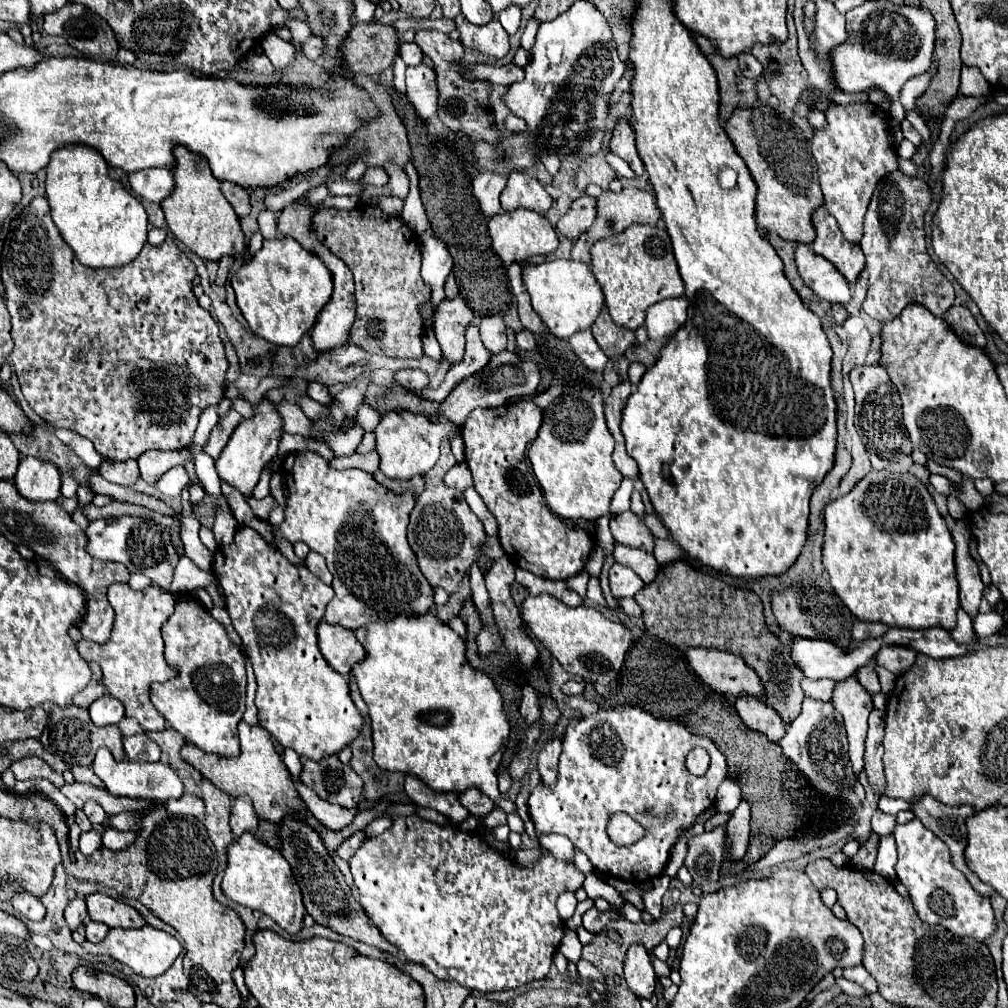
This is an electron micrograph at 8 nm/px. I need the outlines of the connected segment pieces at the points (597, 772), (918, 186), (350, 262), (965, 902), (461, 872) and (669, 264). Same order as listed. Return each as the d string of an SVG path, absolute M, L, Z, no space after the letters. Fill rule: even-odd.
M638 707L598 709L590 717L570 721L562 741L558 781L554 785L536 785L530 793L528 807L538 833L560 833L568 837L578 849L588 855L598 873L606 877L618 877L622 881L634 881L634 885L640 885L664 871L678 831L696 823L696 817L714 805L716 789L724 779L726 759L708 737L692 735L684 725L670 719L656 719ZM694 747L704 747L710 755L710 767L702 777L690 775L684 765L688 751ZM614 813L630 815L646 829L646 835L628 847L612 843L606 833L606 825Z
M900 171L890 173L874 191L864 221L864 237L860 241L866 255L866 269L870 273L870 287L862 309L880 323L898 317L898 313L910 303L926 307L934 317L944 317L954 303L950 281L940 273L926 251L924 213L930 201L932 191L928 183L908 183L908 177Z
M358 205L350 211L322 209L312 217L312 229L318 241L354 273L356 321L350 341L368 353L420 359L424 355L420 305L430 301L430 287L420 277L422 255L416 233L402 217L388 215L376 205Z
M918 819L898 825L894 831L898 843L896 875L910 891L910 899L918 917L928 925L942 925L960 937L974 937L986 941L996 929L994 911L988 897L982 897L972 889L968 879L952 865L946 845L930 833Z
M416 815L394 817L388 831L366 839L350 859L350 871L368 917L408 961L424 965L438 979L452 979L482 993L516 989L548 975L552 957L564 937L564 921L556 911L556 899L560 893L576 891L584 883L582 871L570 861L556 859L546 849L542 849L534 869L520 867L500 855L484 835L462 833Z
M632 225L618 237L594 243L590 253L592 273L602 285L602 291L606 295L606 307L616 325L636 331L644 323L646 309L650 305L662 299L684 295L684 281L678 273L672 243L666 229L650 225Z

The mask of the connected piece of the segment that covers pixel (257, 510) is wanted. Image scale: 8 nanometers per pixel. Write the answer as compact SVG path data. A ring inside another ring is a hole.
M250 497L248 499L248 505L252 507L252 511L254 511L254 515L256 517L260 517L260 519L268 519L268 513L270 513L270 509L274 507L274 499L272 497L266 497L266 499L262 499L262 501L258 501L258 499L254 499L254 497Z

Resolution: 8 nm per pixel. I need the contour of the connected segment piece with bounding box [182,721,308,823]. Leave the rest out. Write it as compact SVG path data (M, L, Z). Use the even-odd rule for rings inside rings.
M246 721L238 723L238 737L242 745L242 753L234 759L222 759L218 755L202 753L196 745L184 745L182 747L182 759L188 761L192 767L196 767L206 779L210 779L218 789L222 789L228 795L248 795L254 803L254 809L260 819L268 819L274 823L280 823L286 815L292 813L306 813L308 807L298 795L292 777L276 751L270 733L262 729L260 725L248 725Z

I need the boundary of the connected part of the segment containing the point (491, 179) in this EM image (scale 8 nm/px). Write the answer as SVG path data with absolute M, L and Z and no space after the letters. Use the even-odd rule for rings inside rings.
M476 171L474 177L474 197L486 215L500 213L500 193L506 187L506 177L490 171Z

